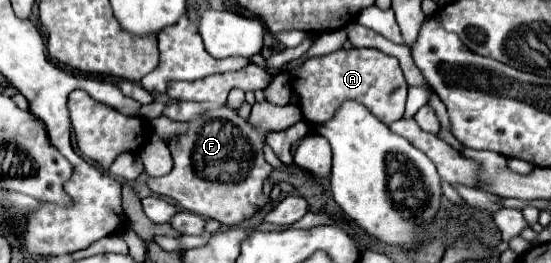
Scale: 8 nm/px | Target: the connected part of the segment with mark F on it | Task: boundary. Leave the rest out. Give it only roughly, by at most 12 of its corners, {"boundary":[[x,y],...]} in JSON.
{"boundary":[[296,104],[228,106],[168,140],[174,168],[148,188],[238,226],[270,204],[266,134]]}

